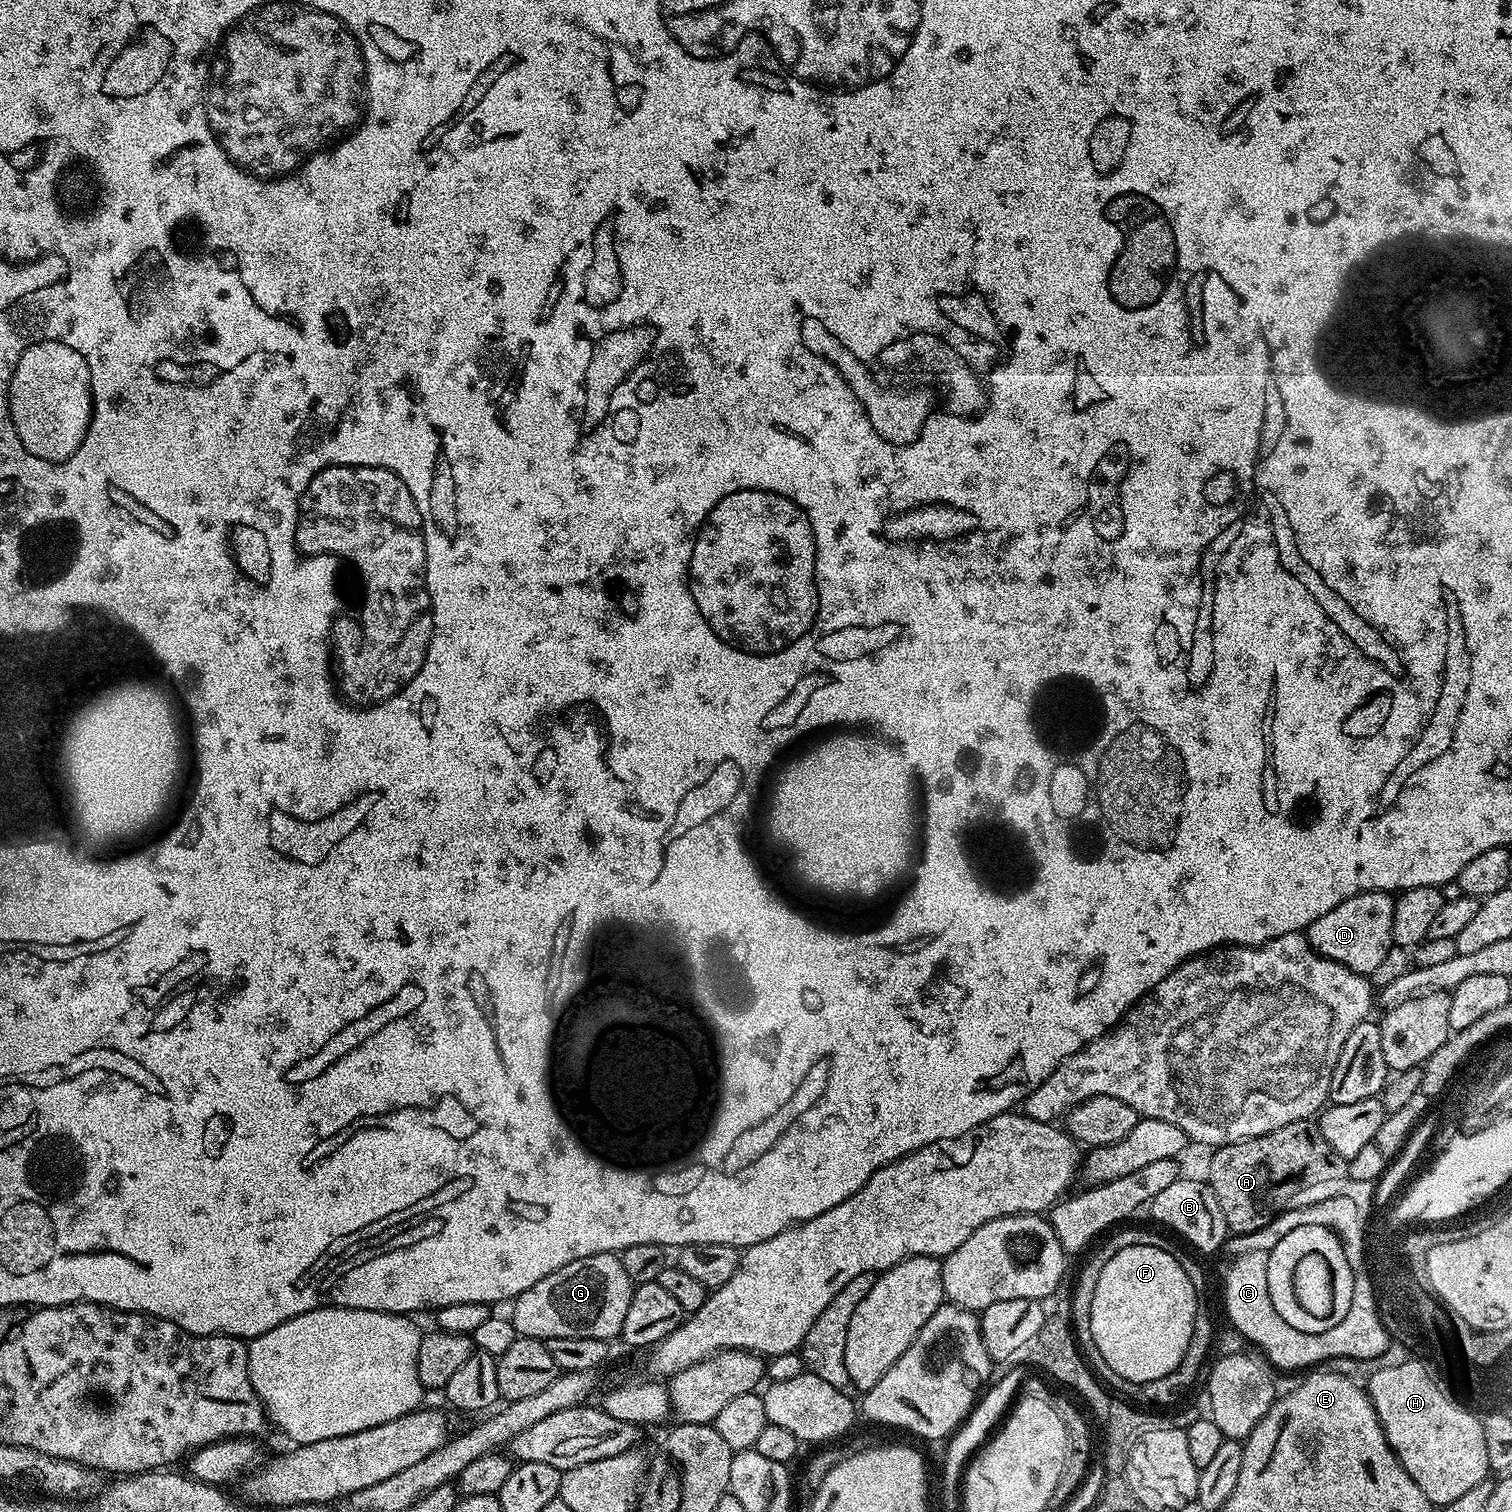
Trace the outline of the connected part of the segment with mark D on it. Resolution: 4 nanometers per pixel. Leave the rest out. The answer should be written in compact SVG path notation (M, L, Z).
M1363 892L1338 902L1334 910L1322 914L1306 930L1308 941L1319 956L1330 958L1342 966L1371 977L1384 964L1388 951L1393 951L1394 906L1396 901L1391 892Z

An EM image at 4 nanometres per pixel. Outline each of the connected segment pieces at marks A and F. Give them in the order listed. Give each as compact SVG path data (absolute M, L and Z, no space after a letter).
M1312 1120L1290 1122L1282 1130L1262 1134L1253 1140L1240 1140L1236 1144L1222 1144L1215 1149L1212 1161L1208 1164L1206 1183L1218 1198L1222 1218L1226 1218L1229 1233L1247 1234L1262 1230L1271 1220L1283 1216L1285 1212L1295 1212L1297 1208L1310 1208L1312 1205L1341 1195L1349 1187L1348 1161L1322 1138L1319 1123Z
M1128 1248L1128 1252L1120 1252L1112 1264L1104 1267L1104 1276L1100 1276L1096 1287L1096 1305L1090 1306L1090 1327L1096 1332L1096 1344L1099 1352L1104 1352L1106 1366L1129 1384L1145 1384L1170 1376L1182 1362L1192 1337L1196 1298L1188 1276L1176 1268L1172 1256L1156 1252L1156 1248Z

